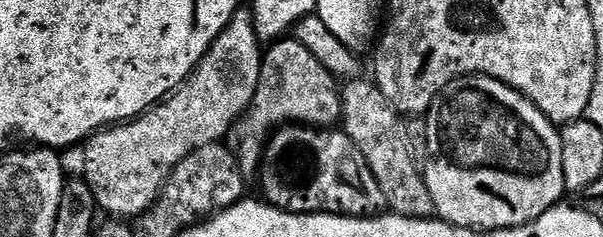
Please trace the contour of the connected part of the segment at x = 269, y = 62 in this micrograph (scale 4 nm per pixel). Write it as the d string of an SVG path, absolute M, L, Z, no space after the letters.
M284 37L266 48L257 93L247 106L247 112L231 127L226 146L235 152L235 159L244 176L251 177L259 170L263 149L273 132L284 125L310 125L330 128L340 122L343 114L343 96L334 75L305 49L294 37Z

